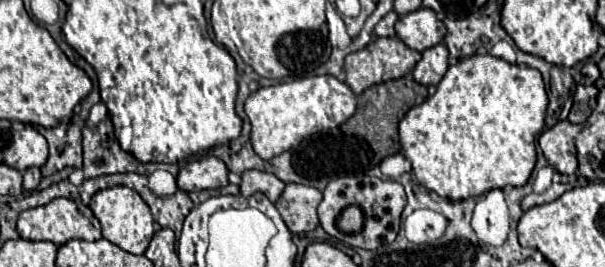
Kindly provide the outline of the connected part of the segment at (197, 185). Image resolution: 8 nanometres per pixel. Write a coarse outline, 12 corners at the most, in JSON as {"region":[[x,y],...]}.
{"region":[[213,155],[189,161],[177,173],[187,193],[219,189],[227,167]]}

